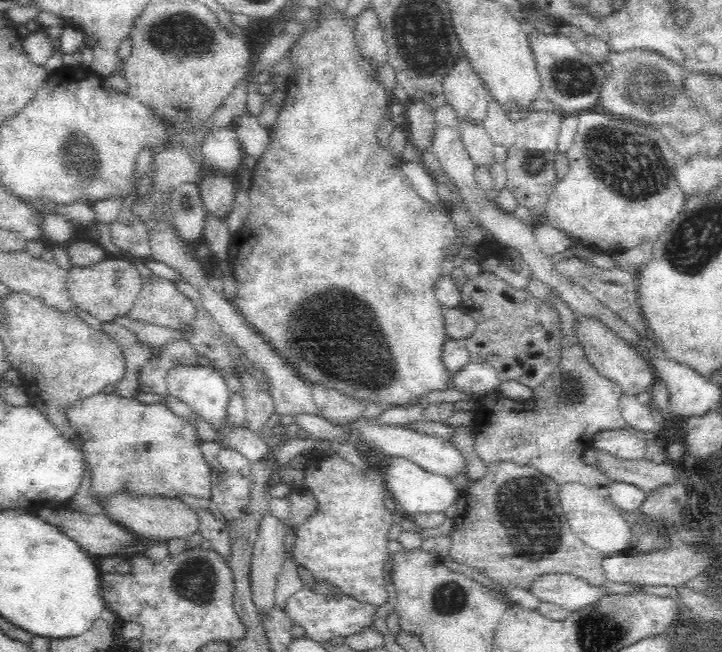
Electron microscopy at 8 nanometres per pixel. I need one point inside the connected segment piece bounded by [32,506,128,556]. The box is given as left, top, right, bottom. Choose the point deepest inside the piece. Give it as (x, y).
(97, 535)

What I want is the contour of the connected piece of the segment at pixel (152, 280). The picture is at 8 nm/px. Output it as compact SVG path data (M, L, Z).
M148 276L142 282L144 286L132 312L128 314L130 318L174 330L178 330L182 322L192 320L196 302L182 294L176 282L160 276Z

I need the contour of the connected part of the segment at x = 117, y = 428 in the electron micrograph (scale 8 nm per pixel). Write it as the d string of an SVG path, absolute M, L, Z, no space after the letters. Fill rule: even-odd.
M102 392L86 400L64 404L62 418L74 436L80 434L86 440L84 458L92 468L92 488L98 496L112 492L126 480L134 480L140 492L158 492L168 498L182 492L214 504L212 470L200 452L204 440L198 438L198 428L192 424L196 420L184 420L172 414L166 404L146 406L136 400L118 400Z

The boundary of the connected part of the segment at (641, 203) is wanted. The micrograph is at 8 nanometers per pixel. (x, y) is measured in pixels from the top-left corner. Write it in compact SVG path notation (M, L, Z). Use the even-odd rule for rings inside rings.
M590 110L578 112L576 136L564 158L570 168L548 196L548 226L564 232L570 240L582 244L584 248L614 254L622 250L632 250L642 242L658 242L666 226L674 222L684 204L688 204L688 198L682 194L676 182L676 160L680 160L678 154L670 148L668 140L658 130L636 126L634 120L624 120L612 114L598 114Z

